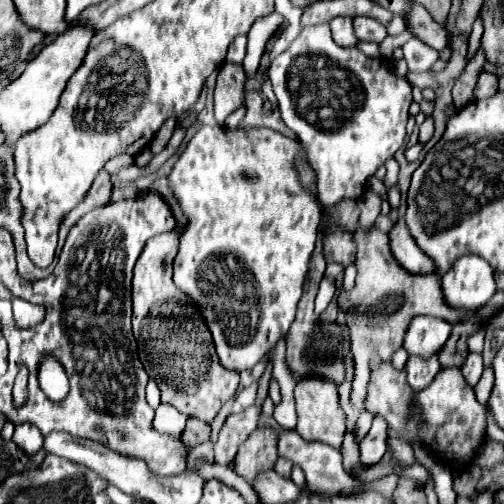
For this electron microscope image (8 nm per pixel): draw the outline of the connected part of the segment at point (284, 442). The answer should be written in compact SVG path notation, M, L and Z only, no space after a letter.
M282 431L280 437L278 437L278 455L292 461L294 465L300 465L302 471L306 473L306 483L310 489L314 489L314 493L320 493L320 495L334 495L334 493L350 493L360 489L360 487L366 487L366 489L372 489L372 491L378 491L382 493L384 497L392 497L394 489L396 489L396 477L390 475L374 485L362 485L358 479L354 479L344 467L342 467L342 455L332 449L330 445L324 445L324 443L316 443L316 441L310 441L306 443L302 437L298 437L296 431Z

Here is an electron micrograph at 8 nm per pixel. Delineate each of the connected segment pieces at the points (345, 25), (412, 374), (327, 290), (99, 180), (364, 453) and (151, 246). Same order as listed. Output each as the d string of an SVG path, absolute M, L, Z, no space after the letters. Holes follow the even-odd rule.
M336 17L330 21L330 29L332 29L332 37L340 47L356 47L358 45L358 37L354 35L354 27L352 27L352 19L350 17Z
M432 355L428 359L422 357L410 357L406 363L406 373L408 373L408 385L414 393L420 393L424 387L432 383L436 373L440 371L438 355Z
M324 277L322 283L320 283L320 289L318 289L318 295L316 295L316 313L318 315L328 307L334 293L336 293L336 279L334 277Z
M102 169L100 173L98 173L98 177L96 177L96 181L94 181L94 185L92 185L92 189L88 191L88 199L84 201L84 203L80 203L78 205L78 209L74 209L70 215L68 215L68 219L62 223L62 227L60 227L60 235L62 235L62 239L68 235L68 231L70 231L70 227L76 223L76 221L80 221L80 217L82 215L86 215L88 211L92 211L92 209L98 209L98 207L104 207L106 203L108 203L108 199L110 199L110 195L112 195L112 181L110 181L110 175Z
M374 415L372 429L366 433L366 437L360 441L360 463L364 467L370 467L382 459L386 453L386 429L388 425L382 421L380 415Z
M176 227L170 233L156 235L148 239L142 255L134 267L132 281L132 299L134 299L134 337L138 341L138 357L152 381L160 387L160 401L176 407L188 417L198 417L202 421L212 421L220 411L222 403L232 397L238 389L240 375L228 371L220 365L210 329L190 297L180 293L172 281L172 263L178 253L178 239L182 227ZM174 301L178 303L178 327ZM150 321L152 327L144 325Z

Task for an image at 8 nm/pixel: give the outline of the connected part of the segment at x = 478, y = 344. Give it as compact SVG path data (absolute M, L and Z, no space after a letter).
M478 329L476 333L472 333L468 337L468 349L474 351L474 353L482 353L482 345L484 345L485 331Z

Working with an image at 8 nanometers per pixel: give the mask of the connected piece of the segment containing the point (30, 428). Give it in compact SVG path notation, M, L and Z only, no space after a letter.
M16 425L16 431L14 431L14 437L12 441L28 455L34 455L36 451L42 449L42 433L34 427L34 425Z

